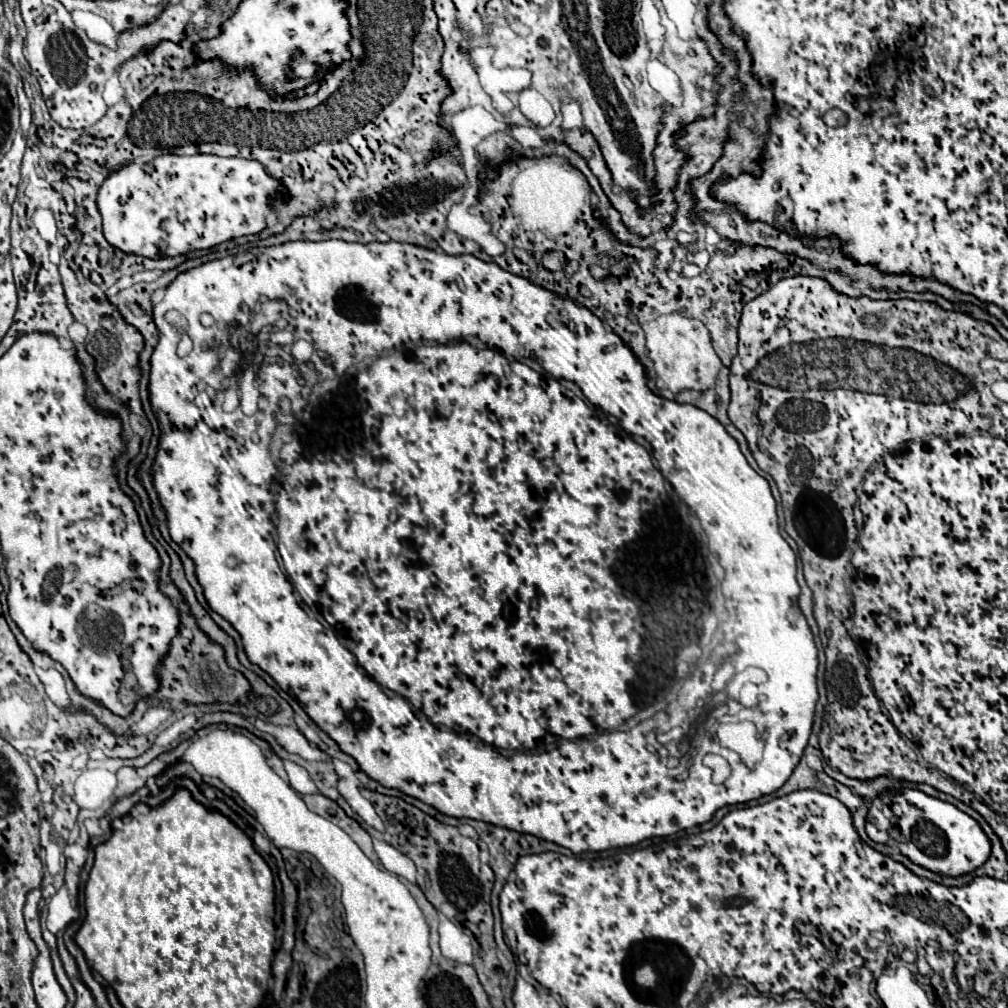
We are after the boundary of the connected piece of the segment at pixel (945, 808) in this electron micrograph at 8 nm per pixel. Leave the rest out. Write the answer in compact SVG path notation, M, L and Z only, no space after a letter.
M900 789L896 795L882 793L872 799L866 817L866 833L876 843L896 845L910 861L952 877L974 871L990 857L990 841L970 815L918 789Z

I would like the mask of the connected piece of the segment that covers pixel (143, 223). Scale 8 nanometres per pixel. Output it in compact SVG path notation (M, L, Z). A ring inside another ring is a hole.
M162 155L146 167L130 163L112 173L98 191L98 209L104 219L104 237L110 245L126 253L158 259L182 255L194 249L210 249L234 237L260 233L266 227L266 215L270 213L268 197L274 191L284 193L284 187L280 187L280 183L272 179L258 161L216 155Z

